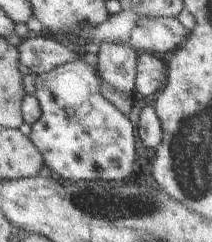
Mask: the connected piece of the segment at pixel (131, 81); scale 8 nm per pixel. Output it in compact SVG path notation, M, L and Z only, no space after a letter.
M102 41L97 53L101 77L120 92L135 92L138 52L130 43Z

